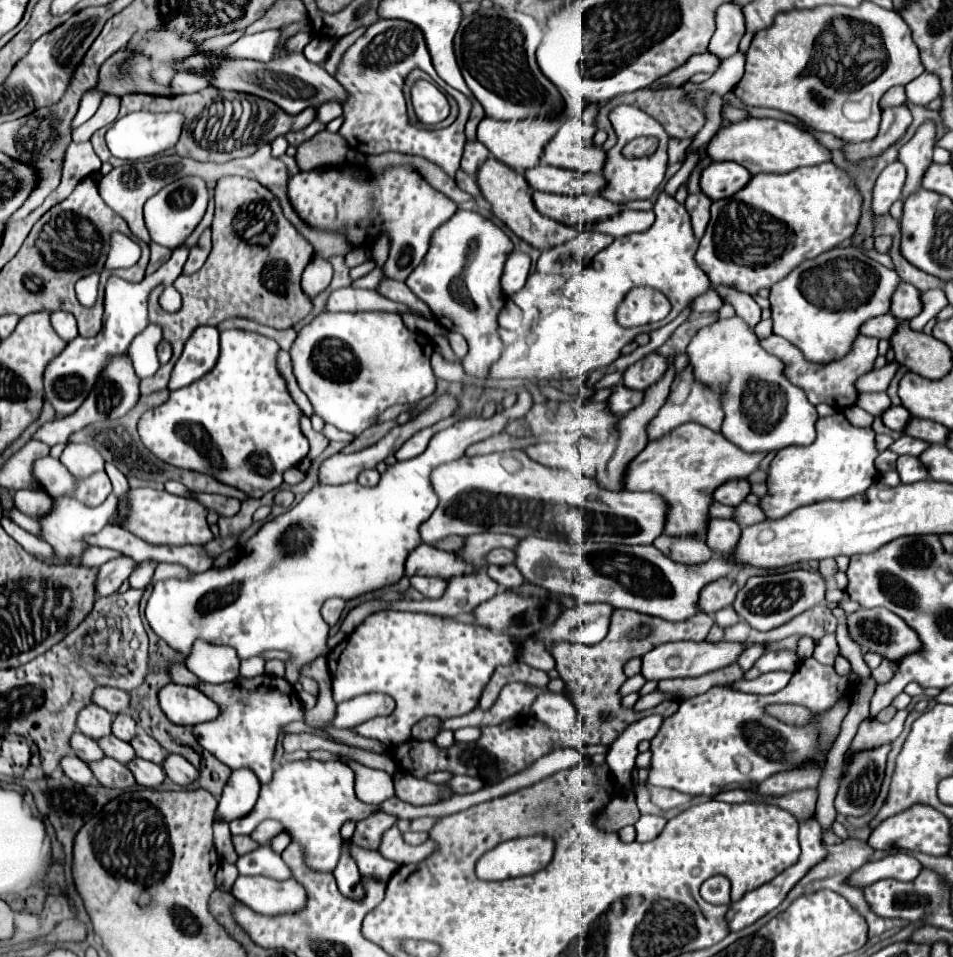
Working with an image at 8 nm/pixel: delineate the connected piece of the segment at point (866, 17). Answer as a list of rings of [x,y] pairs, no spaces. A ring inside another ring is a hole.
[[[865,1],[857,9],[843,5],[821,5],[809,11],[785,13],[775,19],[769,29],[757,31],[751,47],[747,51],[747,65],[741,81],[735,85],[733,93],[741,99],[741,103],[749,107],[771,107],[785,113],[795,115],[805,125],[827,131],[849,143],[871,141],[879,133],[879,97],[889,87],[899,83],[909,83],[925,71],[917,45],[911,39],[911,31],[907,23],[895,11],[887,11],[871,1]],[[865,95],[873,97],[871,117],[863,121],[849,121],[843,115],[845,101],[859,101]]]

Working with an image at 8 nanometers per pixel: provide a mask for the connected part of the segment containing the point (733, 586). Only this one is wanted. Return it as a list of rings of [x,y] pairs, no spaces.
[[[729,577],[711,581],[709,585],[705,585],[705,587],[701,589],[697,607],[699,607],[699,611],[703,611],[703,613],[707,613],[707,615],[713,615],[713,613],[717,613],[719,609],[729,607],[729,605],[735,601],[737,591],[739,591],[737,583],[735,583],[733,579],[729,579]]]

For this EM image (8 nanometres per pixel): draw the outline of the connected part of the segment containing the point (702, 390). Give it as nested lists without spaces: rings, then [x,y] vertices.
[[[685,369],[671,385],[671,393],[665,401],[665,405],[659,409],[659,413],[649,421],[649,427],[647,427],[647,435],[649,435],[649,441],[653,439],[659,439],[663,435],[667,435],[669,431],[673,431],[675,427],[683,425],[683,423],[701,423],[713,431],[719,431],[721,429],[721,421],[723,421],[723,409],[721,409],[721,403],[719,403],[719,393],[717,391],[709,391],[707,387],[703,387],[701,383],[697,383],[691,375],[689,369]]]

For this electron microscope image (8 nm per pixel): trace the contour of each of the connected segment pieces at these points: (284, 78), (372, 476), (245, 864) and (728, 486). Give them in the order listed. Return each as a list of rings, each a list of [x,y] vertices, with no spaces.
[[[279,53],[279,57],[271,63],[259,61],[223,61],[221,67],[213,71],[213,85],[219,89],[243,91],[263,99],[273,99],[283,111],[289,115],[297,115],[307,107],[319,107],[327,101],[337,101],[341,105],[347,103],[347,91],[337,83],[333,75],[329,75],[321,65],[307,61],[303,55],[295,53]]]
[[[365,469],[365,471],[359,475],[359,483],[361,483],[363,487],[375,487],[377,481],[379,481],[377,469]]]
[[[259,846],[255,851],[237,859],[239,875],[263,875],[277,881],[285,881],[291,875],[291,869],[285,865],[279,853],[267,846]]]
[[[739,479],[739,481],[729,481],[725,485],[721,485],[713,497],[717,503],[723,503],[723,505],[729,505],[729,507],[739,507],[747,495],[751,493],[751,483],[747,479]]]

